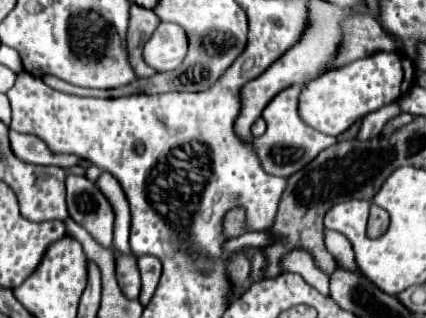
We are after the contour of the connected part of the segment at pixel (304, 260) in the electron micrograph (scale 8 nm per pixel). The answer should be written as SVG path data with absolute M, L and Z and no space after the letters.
M294 248L288 254L282 256L280 260L280 268L284 272L298 272L310 286L314 286L320 294L328 294L328 274L324 274L320 270L320 266L316 264L314 256L308 254L308 250L304 248Z

